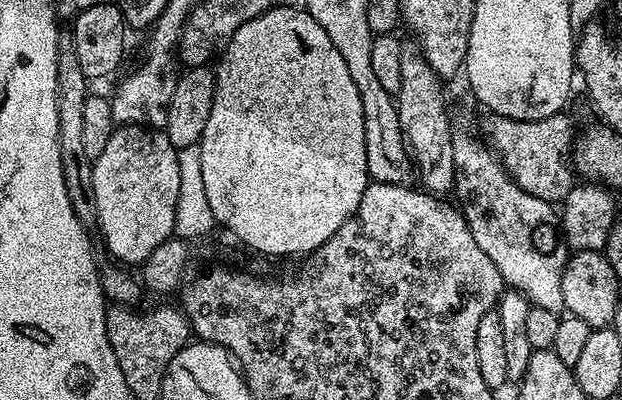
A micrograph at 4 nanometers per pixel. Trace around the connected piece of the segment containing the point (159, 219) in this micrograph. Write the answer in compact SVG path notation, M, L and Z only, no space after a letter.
M128 124L114 130L103 153L94 160L94 182L97 229L103 235L108 251L116 262L131 266L144 263L147 256L174 234L175 213L179 199L178 148L170 143L164 132L152 131L138 124Z

